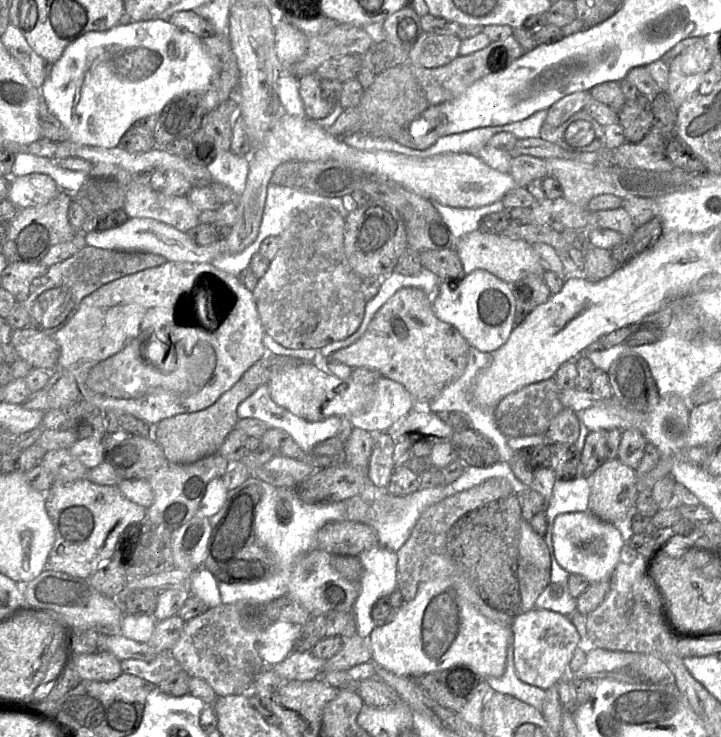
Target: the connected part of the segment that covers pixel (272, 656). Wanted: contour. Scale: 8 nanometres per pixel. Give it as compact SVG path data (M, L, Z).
M273 622L261 636L259 655L266 666L273 666L286 659L294 650L301 625L291 622Z

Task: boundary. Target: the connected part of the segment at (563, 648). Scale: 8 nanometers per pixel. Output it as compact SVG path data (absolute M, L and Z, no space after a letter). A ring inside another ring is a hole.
M531 609L511 622L514 667L517 677L546 690L566 678L574 651L581 645L577 629L567 616L544 609Z

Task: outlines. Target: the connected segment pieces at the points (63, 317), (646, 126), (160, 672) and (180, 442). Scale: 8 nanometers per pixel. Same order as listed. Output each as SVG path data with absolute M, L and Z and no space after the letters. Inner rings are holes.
M85 245L71 257L49 267L46 273L34 282L33 289L31 290L28 298L18 303L23 305L28 313L29 328L44 334L53 335L71 319L77 311L81 301L101 286L120 277L130 275L144 269L157 267L165 264L166 262L167 259L165 257L157 254L115 251Z
M639 94L636 100L626 100L618 111L618 123L623 128L626 142L641 141L653 126L652 96Z
M170 652L159 653L150 661L125 659L121 661L121 668L123 673L137 676L155 685L182 670Z
M267 353L252 365L231 389L208 408L197 412L178 414L160 421L157 425L156 442L162 448L167 461L175 464L189 464L217 453L227 435L236 428L239 420L237 416L239 404L260 386L268 385L280 371L301 362L303 361L296 358Z

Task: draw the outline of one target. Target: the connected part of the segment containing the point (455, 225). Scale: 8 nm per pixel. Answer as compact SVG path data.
M436 201L431 202L456 240L477 230L484 217L502 207L500 201L480 208L455 208Z

